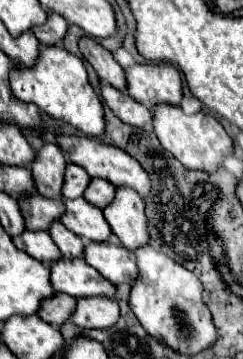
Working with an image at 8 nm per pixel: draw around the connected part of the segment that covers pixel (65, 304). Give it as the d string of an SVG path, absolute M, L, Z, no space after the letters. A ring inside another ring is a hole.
M58 293L54 295L52 299L46 299L40 307L40 313L38 317L48 321L48 323L56 323L56 325L62 325L66 319L72 317L72 311L76 309L76 299L72 295L64 295L64 293Z

